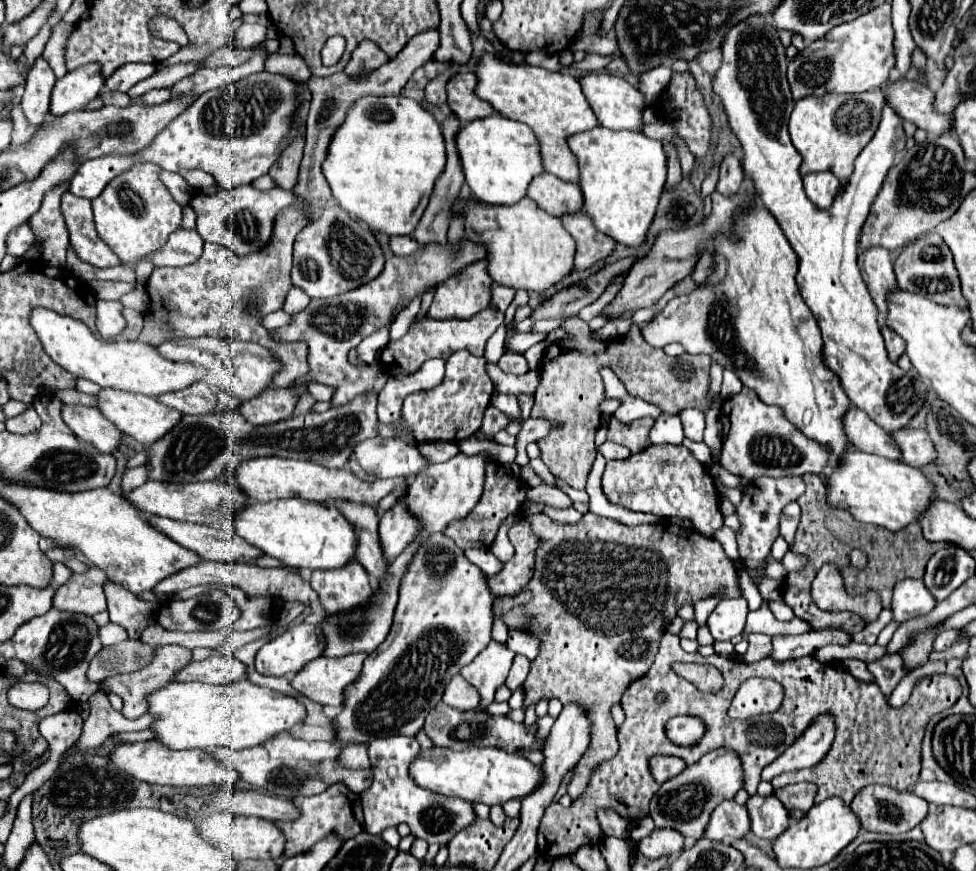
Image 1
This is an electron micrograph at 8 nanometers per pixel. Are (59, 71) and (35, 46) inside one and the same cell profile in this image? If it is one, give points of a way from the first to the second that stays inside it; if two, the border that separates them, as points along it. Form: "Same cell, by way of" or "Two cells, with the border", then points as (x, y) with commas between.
Two cells, with the border (42, 57), (42, 53), (45, 51), (45, 46), (47, 45), (48, 39), (51, 37), (52, 34), (53, 22)

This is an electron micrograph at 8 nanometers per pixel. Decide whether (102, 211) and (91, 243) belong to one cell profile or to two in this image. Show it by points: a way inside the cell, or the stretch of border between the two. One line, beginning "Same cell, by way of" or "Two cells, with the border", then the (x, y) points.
Two cells, with the border (91, 201), (96, 233), (124, 263)

